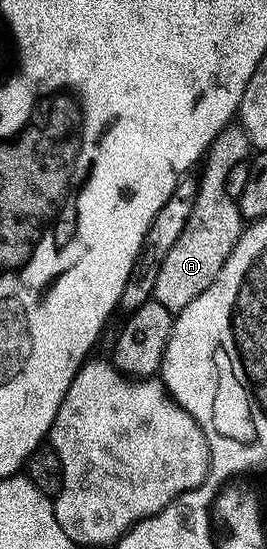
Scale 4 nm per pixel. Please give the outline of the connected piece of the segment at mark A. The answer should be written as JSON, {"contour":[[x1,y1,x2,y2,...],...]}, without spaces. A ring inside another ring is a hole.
{"contour":[[229,126,219,132,210,141,206,155,203,157,204,169,198,172,200,185,194,198,194,210,190,210,190,218,186,222,186,230,174,242,170,254,162,262,162,270,158,270,158,282,154,282,153,300,162,302,166,310,174,314,190,306,202,290,206,290,218,278,226,258,234,250,240,233,246,227,246,221,240,215,240,205,226,190,226,178,234,166,245,163,250,156,248,135,239,126]]}

